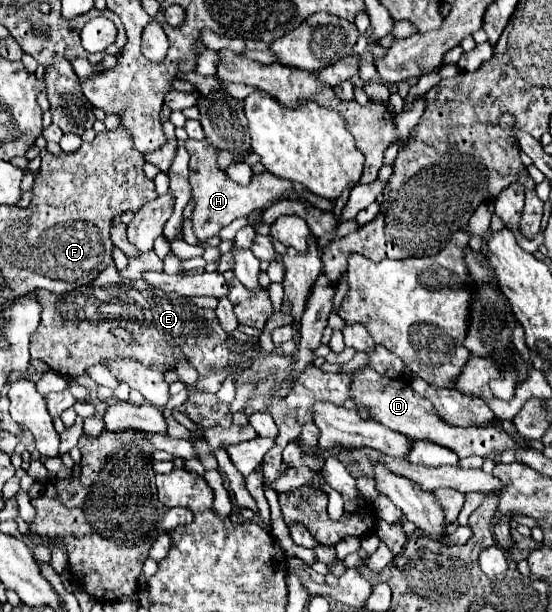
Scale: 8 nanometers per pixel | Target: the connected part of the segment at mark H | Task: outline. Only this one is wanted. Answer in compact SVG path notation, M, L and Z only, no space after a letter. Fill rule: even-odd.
M188 139L184 144L187 152L190 155L189 160L189 183L192 188L192 201L196 203L194 205L194 213L192 213L192 223L194 223L194 233L200 241L206 241L214 235L218 235L218 231L222 227L226 227L228 223L232 223L234 219L238 217L246 217L250 215L252 211L258 211L258 209L266 209L270 203L274 203L276 199L288 195L288 199L310 199L310 203L314 207L320 207L322 211L334 211L334 205L328 201L328 199L322 199L314 193L306 195L306 193L300 193L296 195L292 191L292 183L286 181L286 179L280 179L280 177L274 177L272 173L262 173L262 175L254 175L252 177L252 183L242 187L238 183L234 183L226 169L218 167L218 151L212 143L208 143L206 139L202 141L194 141L194 139Z

